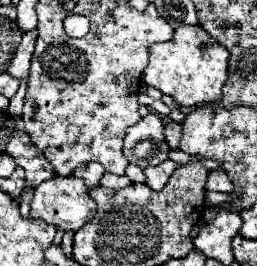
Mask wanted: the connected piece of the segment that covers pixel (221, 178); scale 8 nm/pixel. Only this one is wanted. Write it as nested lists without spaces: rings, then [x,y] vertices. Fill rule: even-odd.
[[[217,168],[217,170],[211,170],[211,172],[209,172],[205,188],[207,188],[207,190],[215,190],[215,192],[231,192],[233,186],[231,186],[229,176],[227,176],[221,168]]]

